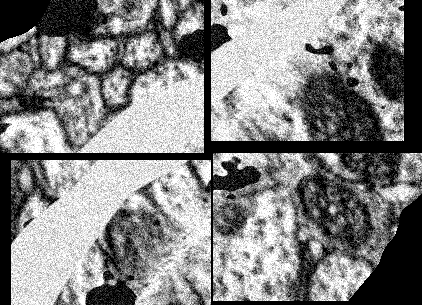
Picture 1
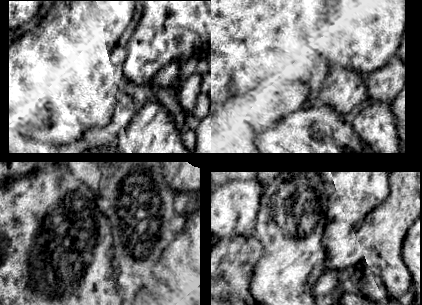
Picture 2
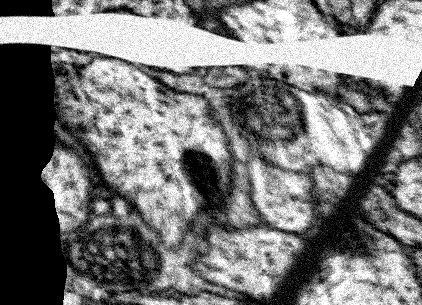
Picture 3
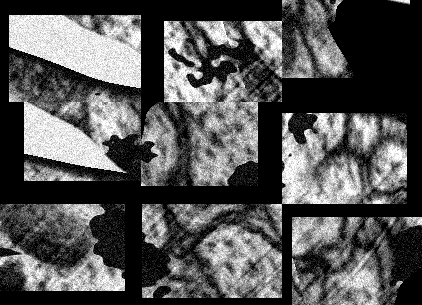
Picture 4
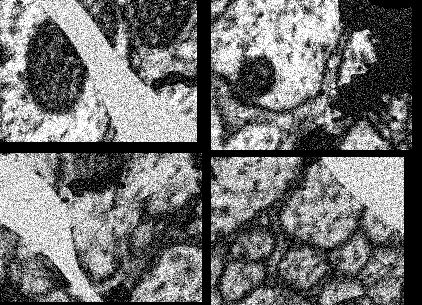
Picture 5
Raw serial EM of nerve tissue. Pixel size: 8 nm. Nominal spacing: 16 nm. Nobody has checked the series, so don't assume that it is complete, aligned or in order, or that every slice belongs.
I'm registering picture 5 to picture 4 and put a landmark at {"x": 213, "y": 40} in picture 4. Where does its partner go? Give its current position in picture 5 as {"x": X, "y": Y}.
{"x": 342, "y": 73}

